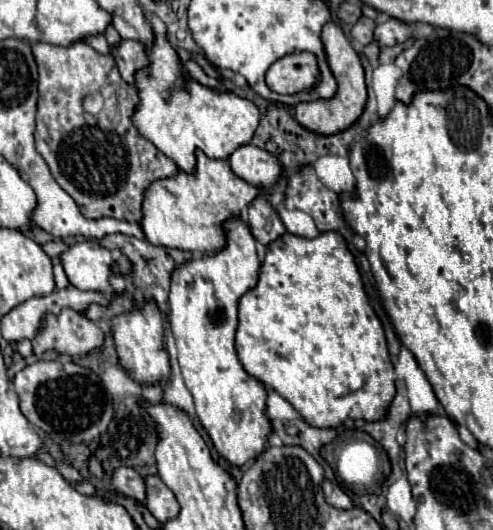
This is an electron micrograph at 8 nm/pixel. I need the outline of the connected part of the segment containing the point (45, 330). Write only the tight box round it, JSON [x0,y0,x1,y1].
[33,308,105,358]

